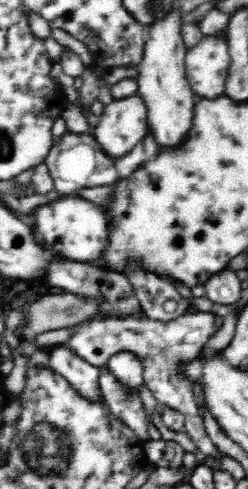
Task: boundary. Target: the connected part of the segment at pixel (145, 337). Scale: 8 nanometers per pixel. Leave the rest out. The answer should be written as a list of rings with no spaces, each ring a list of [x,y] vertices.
[[[186,312],[163,322],[155,320],[143,314],[143,316],[129,316],[118,318],[91,318],[75,326],[74,334],[68,339],[67,346],[84,358],[91,366],[100,369],[106,366],[108,360],[116,353],[129,351],[135,354],[145,366],[145,386],[151,390],[163,407],[169,407],[183,413],[186,433],[196,444],[201,454],[221,460],[223,454],[207,435],[204,427],[204,419],[198,414],[198,406],[189,383],[179,377],[177,364],[185,360],[193,360],[193,356],[199,354],[205,342],[211,338],[211,334],[218,329],[215,325],[215,313],[213,312]]]

